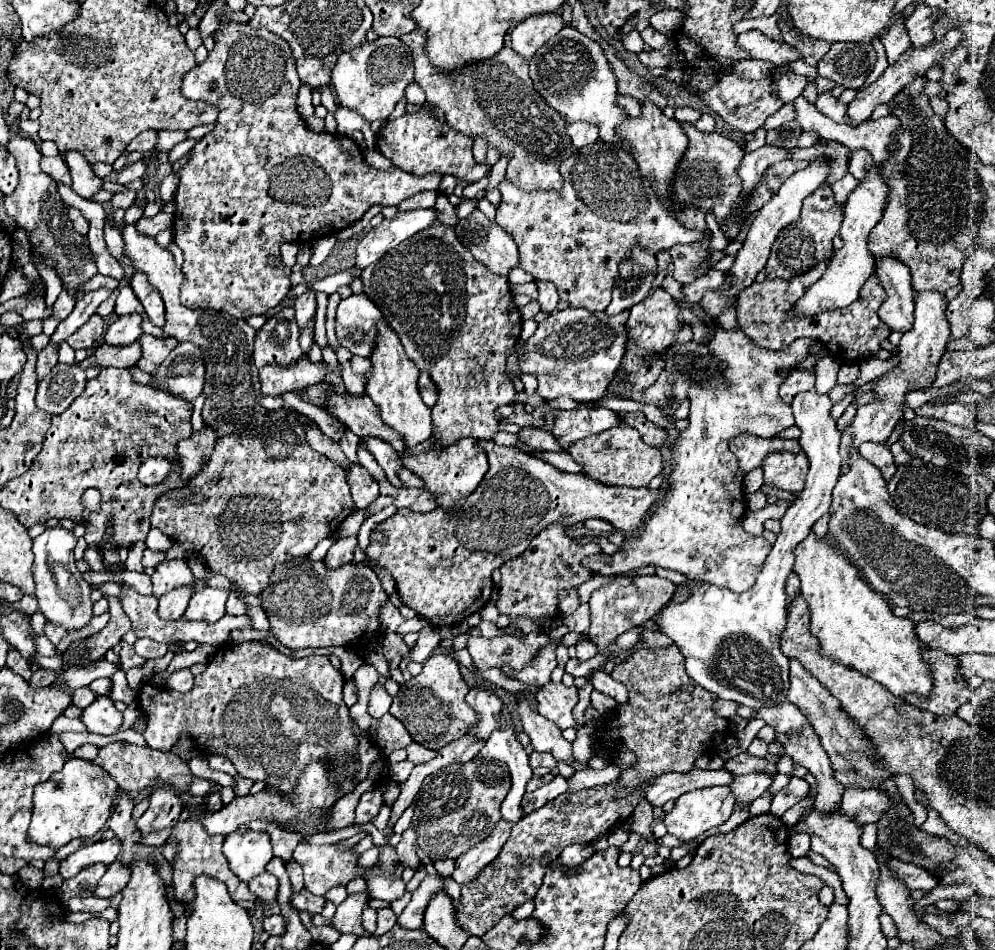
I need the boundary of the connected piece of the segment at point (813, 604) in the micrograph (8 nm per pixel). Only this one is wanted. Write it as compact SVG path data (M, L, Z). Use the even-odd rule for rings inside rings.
M809 532L809 536L797 544L793 554L795 574L801 580L801 596L811 610L811 632L815 632L815 636L821 640L823 656L859 670L863 676L879 682L895 696L905 696L909 692L927 696L933 688L933 678L929 666L921 658L923 648L915 634L915 624L911 624L909 618L893 616L887 600L859 576L859 570L841 552L837 552L829 542L819 540L815 532Z

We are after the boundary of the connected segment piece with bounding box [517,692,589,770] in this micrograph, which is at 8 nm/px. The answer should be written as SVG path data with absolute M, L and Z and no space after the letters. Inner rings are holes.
M525 692L517 694L519 702L517 702L517 714L521 716L523 722L523 730L529 734L531 738L531 746L537 752L549 752L557 762L565 762L569 766L573 766L575 770L587 770L587 764L577 764L573 758L573 750L571 744L561 736L561 730L551 724L551 720L543 718L537 710L533 710L531 702L525 698Z

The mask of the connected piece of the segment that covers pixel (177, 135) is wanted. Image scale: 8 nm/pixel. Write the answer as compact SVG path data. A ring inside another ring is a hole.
M159 132L157 134L157 146L155 148L159 148L161 152L167 152L167 150L171 150L175 144L179 144L179 142L183 142L187 138L187 132Z

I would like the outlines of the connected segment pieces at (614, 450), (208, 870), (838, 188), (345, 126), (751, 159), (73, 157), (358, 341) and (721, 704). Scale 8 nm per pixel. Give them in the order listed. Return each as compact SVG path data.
M619 424L615 428L609 428L607 432L579 440L577 444L573 444L569 448L569 454L581 466L585 476L589 476L601 484L607 484L607 486L641 488L641 486L647 486L663 470L661 452L657 448L645 444L641 440L639 432L625 424Z
M185 820L185 822L177 822L175 828L173 828L173 834L171 834L171 844L179 850L177 856L175 856L175 862L173 862L173 886L175 886L175 896L177 900L183 904L183 902L191 902L195 898L195 890L193 890L193 884L195 884L195 878L199 876L211 876L219 882L223 882L231 894L233 900L255 900L257 896L247 888L247 882L239 880L225 856L221 854L221 848L223 848L223 836L211 836L203 830L201 822L199 820Z
M845 174L839 182L835 182L835 184L831 186L833 196L835 196L835 202L837 202L837 204L845 204L855 186L857 186L857 180L855 180L851 174Z
M339 106L335 114L337 121L337 133L343 136L351 137L353 132L360 130L365 139L368 149L377 150L376 138L371 131L370 123L367 122L362 116L353 110L349 110L343 106Z
M763 146L755 152L747 152L741 166L739 166L739 176L743 180L743 186L745 190L747 188L753 188L761 176L763 176L763 170L767 166L771 166L773 162L779 162L779 160L785 160L789 158L787 150L783 148L773 148L773 146Z
M65 152L63 154L63 160L71 172L71 178L73 178L73 184L71 188L83 196L83 198L91 198L95 192L101 190L101 178L97 178L91 170L91 164L85 160L83 154L79 152Z
M351 294L341 300L335 314L335 332L341 346L351 354L367 358L375 348L375 324L383 320L379 308L365 294Z
M715 700L713 710L715 710L717 716L731 720L735 716L735 712L737 712L737 704L735 702L725 702L725 700Z

